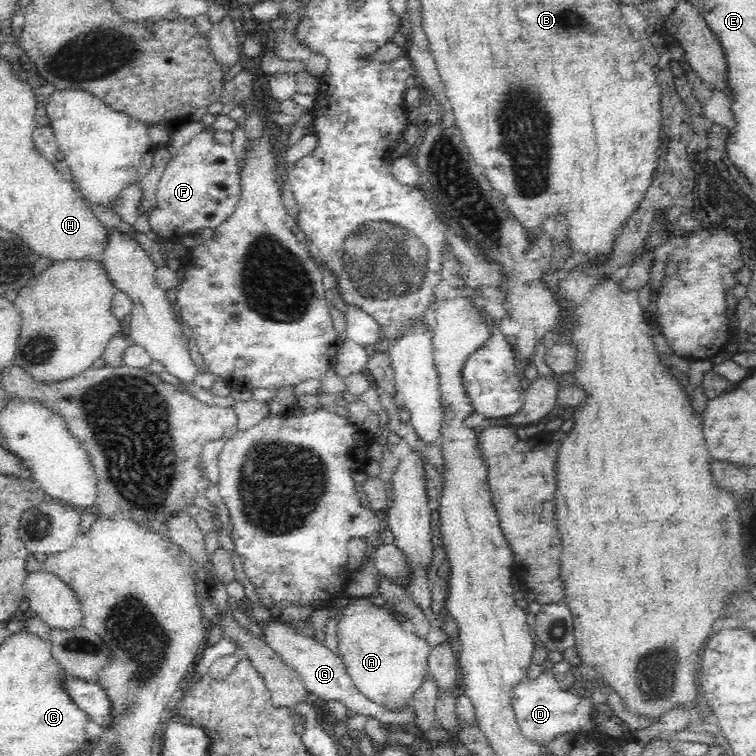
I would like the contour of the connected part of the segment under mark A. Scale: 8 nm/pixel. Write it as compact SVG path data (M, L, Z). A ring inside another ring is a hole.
M366 599L350 602L337 617L338 652L356 688L372 701L389 707L411 702L412 693L427 672L427 656L432 648L416 634L406 632L387 609Z

